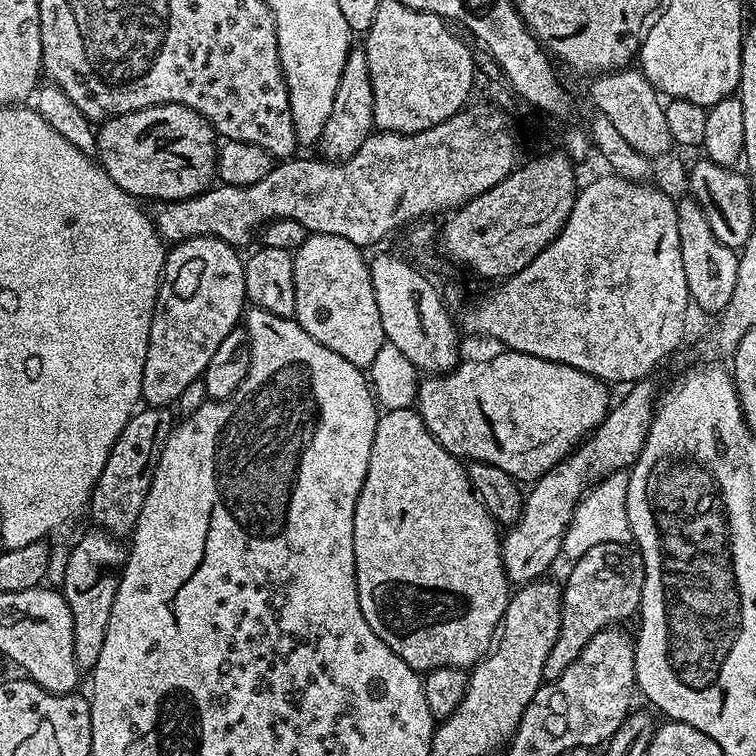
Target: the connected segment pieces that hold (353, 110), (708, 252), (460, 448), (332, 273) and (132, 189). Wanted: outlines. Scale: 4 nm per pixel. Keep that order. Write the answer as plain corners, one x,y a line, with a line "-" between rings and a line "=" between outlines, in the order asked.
356,46
346,58
346,66
342,66
342,78
338,78
338,94
334,94
334,110
330,110
326,126
322,126
318,145
319,155
333,162
348,160
360,149
362,142
366,142
366,138
372,135
373,118
374,90
370,86
370,70
366,66
363,47
=
691,198
676,200
678,214
678,242
682,250
682,270
686,270
686,286
691,303
696,304
704,312
718,314
728,307
730,298
734,298
734,282
738,282
737,249
726,246
714,238
710,224
706,222
706,214
702,214
702,206
=
500,350
497,356
492,356
489,360
468,360
456,365
451,372
441,372
429,375
419,381
419,388
416,394
415,409
419,412
422,422
430,430
430,434
448,453
457,458
463,458
468,462
477,464
489,464
498,470
506,470
512,479
517,482
535,482
541,476
545,476
553,466
565,459
587,437
596,431
597,426
608,416
608,410
614,403
614,396
608,393
609,385
600,380
597,376
586,374
574,366
566,366
558,362
550,362
546,358
534,358
534,354
522,354
511,350
=
314,232
305,237
305,240
294,248
292,257
296,303
294,319
302,326
302,330
306,330
306,334
310,334
310,338
326,346
326,350
334,350
334,354
342,354
342,358
346,358
346,362
356,368
368,370
385,342
382,317
378,314
378,302
374,298
374,286
370,282
369,261
359,246
346,238
321,232
=
187,102
179,104
155,104
149,108
143,108
137,112
127,112
121,116
111,116
109,120
103,121
99,125
96,132
96,156
98,163
106,173
118,186
122,186
122,190
126,190
131,196
137,198
145,198
149,196
149,201
159,202
161,200
185,200
191,196
196,196
200,192
205,192
207,188
213,187
214,181
217,179
216,174
216,153
218,151
218,133
205,116
198,114
198,110
194,110

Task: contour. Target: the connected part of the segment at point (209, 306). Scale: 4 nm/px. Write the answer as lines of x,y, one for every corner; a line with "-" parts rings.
195,236
167,249
160,293
150,322
146,366
142,366
140,395
147,407
175,405
182,390
203,377
210,357
226,334
241,323
250,296
250,280
240,255
216,236

